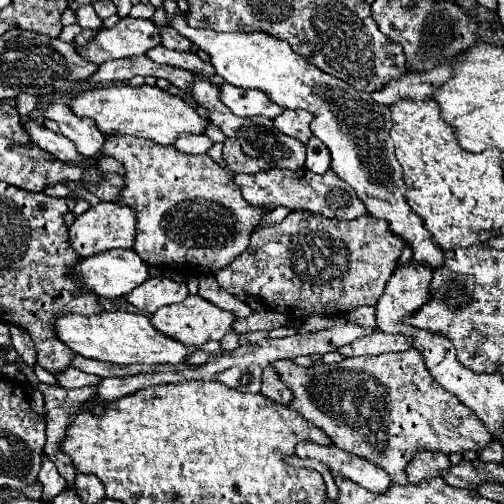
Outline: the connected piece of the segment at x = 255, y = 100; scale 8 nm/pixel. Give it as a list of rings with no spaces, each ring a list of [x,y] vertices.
[[[224,84],[220,88],[222,92],[222,102],[236,114],[236,116],[268,116],[268,118],[276,118],[280,116],[286,108],[278,106],[276,102],[272,102],[264,92],[252,88],[238,88],[232,84]]]

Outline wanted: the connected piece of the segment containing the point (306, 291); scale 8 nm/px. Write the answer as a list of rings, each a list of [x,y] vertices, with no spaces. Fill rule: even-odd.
[[[290,212],[288,218],[276,226],[256,228],[250,236],[250,246],[242,256],[232,260],[226,268],[218,270],[216,282],[222,290],[238,296],[240,292],[248,296],[260,296],[266,300],[270,310],[286,314],[290,320],[300,320],[300,316],[310,314],[336,314],[348,312],[356,306],[368,304],[376,306],[384,294],[384,286],[394,272],[398,258],[402,254],[404,240],[390,232],[386,220],[374,216],[360,216],[358,220],[338,220],[314,216],[310,212]]]

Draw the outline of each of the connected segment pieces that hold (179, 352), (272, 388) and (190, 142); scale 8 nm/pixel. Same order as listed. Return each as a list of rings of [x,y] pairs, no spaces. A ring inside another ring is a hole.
[[[104,312],[94,316],[60,314],[56,318],[56,336],[66,342],[76,354],[94,360],[106,360],[114,364],[184,364],[186,358],[200,350],[196,346],[184,346],[182,342],[158,332],[150,320],[142,314],[132,312]]]
[[[266,366],[264,368],[264,376],[262,376],[262,390],[264,396],[268,396],[270,400],[276,400],[280,404],[290,404],[292,402],[292,392],[290,388],[282,382],[282,378],[278,376],[274,366]]]
[[[180,136],[174,148],[192,154],[204,154],[208,152],[208,146],[214,146],[214,142],[208,136]]]

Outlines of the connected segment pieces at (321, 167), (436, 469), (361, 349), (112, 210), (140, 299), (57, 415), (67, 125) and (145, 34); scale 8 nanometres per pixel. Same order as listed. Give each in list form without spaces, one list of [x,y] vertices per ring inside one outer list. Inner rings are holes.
[[[312,136],[310,142],[306,144],[306,168],[316,172],[316,174],[324,174],[326,170],[330,170],[330,152],[326,152],[326,146]]]
[[[422,452],[412,460],[412,464],[406,468],[410,484],[420,484],[426,478],[440,476],[442,472],[448,472],[452,468],[452,462],[446,454],[434,454],[434,452]]]
[[[376,332],[370,334],[362,340],[356,340],[354,344],[346,344],[342,348],[338,348],[338,352],[344,358],[352,358],[352,356],[366,356],[366,354],[384,354],[384,352],[402,352],[402,350],[410,350],[412,348],[412,336],[404,336],[404,334],[386,334],[386,332]]]
[[[98,202],[96,206],[88,208],[84,214],[80,214],[74,224],[68,230],[72,248],[82,256],[90,258],[114,248],[134,248],[136,238],[136,212],[134,208],[120,204],[120,202]]]
[[[150,278],[142,286],[138,286],[134,292],[126,294],[126,300],[134,304],[136,308],[154,314],[160,306],[178,304],[184,298],[188,298],[188,286],[168,280],[168,278]]]
[[[38,384],[38,390],[44,394],[46,402],[46,444],[44,452],[46,456],[56,464],[60,476],[68,482],[68,488],[74,488],[76,480],[76,468],[74,462],[68,454],[60,450],[62,440],[66,438],[66,430],[70,426],[72,416],[82,410],[82,404],[86,404],[94,396],[94,388],[78,388],[78,390],[66,390],[60,386],[48,386],[48,384]]]
[[[64,102],[48,104],[48,108],[44,112],[44,118],[50,118],[50,120],[58,122],[60,132],[66,138],[70,138],[76,144],[78,152],[82,152],[84,156],[90,156],[90,158],[100,158],[102,156],[104,144],[110,136],[106,132],[102,132],[94,124],[94,120],[76,116],[70,110],[70,106],[64,104]]]
[[[126,16],[116,26],[102,28],[86,48],[78,48],[78,54],[100,66],[106,60],[146,54],[156,46],[160,46],[156,24]]]

